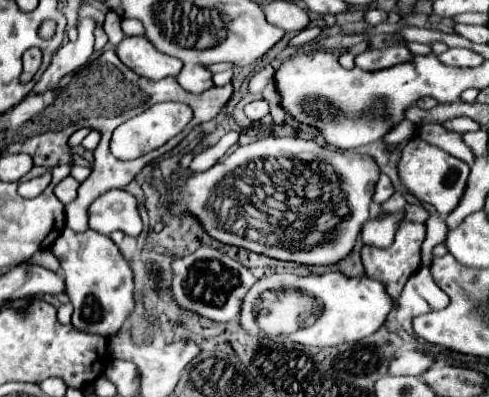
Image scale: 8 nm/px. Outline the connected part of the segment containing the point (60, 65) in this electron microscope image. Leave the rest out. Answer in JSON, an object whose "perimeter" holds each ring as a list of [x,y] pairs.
{"perimeter":[[[84,18],[78,22],[78,40],[60,46],[60,50],[52,56],[50,66],[36,82],[32,94],[44,94],[56,88],[66,74],[82,68],[92,54],[92,46],[94,46],[94,20]]]}

